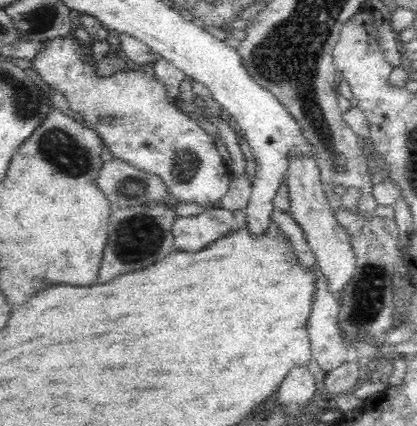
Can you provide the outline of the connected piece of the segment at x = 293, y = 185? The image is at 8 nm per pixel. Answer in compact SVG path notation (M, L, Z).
M293 155L288 168L288 194L292 218L304 231L306 240L318 262L318 269L324 273L328 283L328 290L340 301L344 288L348 286L350 278L356 272L356 253L352 250L352 243L348 239L348 232L338 223L332 206L326 198L326 187L320 179L320 167L313 157L298 157Z

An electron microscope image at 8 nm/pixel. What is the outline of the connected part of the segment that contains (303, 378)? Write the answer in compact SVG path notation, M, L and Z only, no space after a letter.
M294 368L290 376L282 382L278 390L278 402L282 406L292 406L296 404L298 408L310 406L310 400L314 398L316 392L316 380L314 374L308 372L308 368Z

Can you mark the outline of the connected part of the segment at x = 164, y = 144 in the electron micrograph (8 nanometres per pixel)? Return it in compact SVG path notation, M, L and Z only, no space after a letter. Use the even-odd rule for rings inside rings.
M72 35L51 38L32 58L31 66L54 90L60 90L72 112L84 119L83 126L98 133L101 142L118 158L146 172L156 174L170 190L174 202L196 202L210 208L228 192L232 174L216 149L212 136L190 118L186 111L168 99L166 85L158 81L151 68L132 66L107 76L96 73L96 63L88 56L89 48Z

